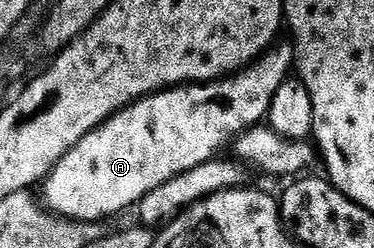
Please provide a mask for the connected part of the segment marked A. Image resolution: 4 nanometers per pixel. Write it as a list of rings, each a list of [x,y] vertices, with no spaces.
[[[275,44],[266,50],[253,65],[231,75],[221,81],[207,81],[192,85],[179,85],[172,89],[164,89],[135,101],[126,109],[109,117],[99,129],[92,130],[46,177],[40,186],[40,201],[45,208],[59,217],[70,221],[105,222],[105,217],[114,217],[125,209],[133,210],[138,202],[148,195],[148,191],[156,191],[170,179],[192,171],[204,163],[215,160],[222,148],[229,146],[232,139],[246,130],[261,126],[267,120],[272,98],[280,91],[280,83],[291,76],[296,65],[296,54],[289,44]]]

